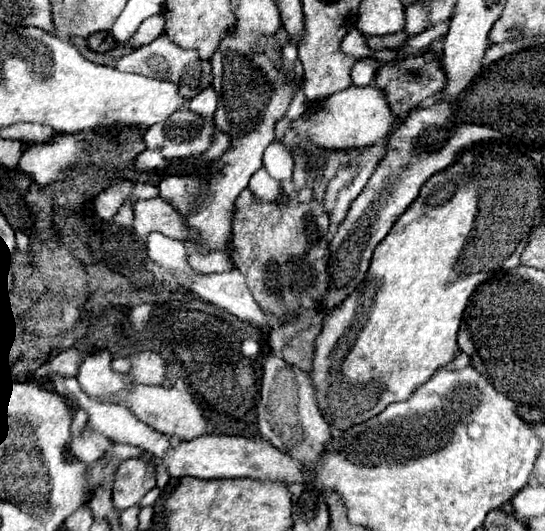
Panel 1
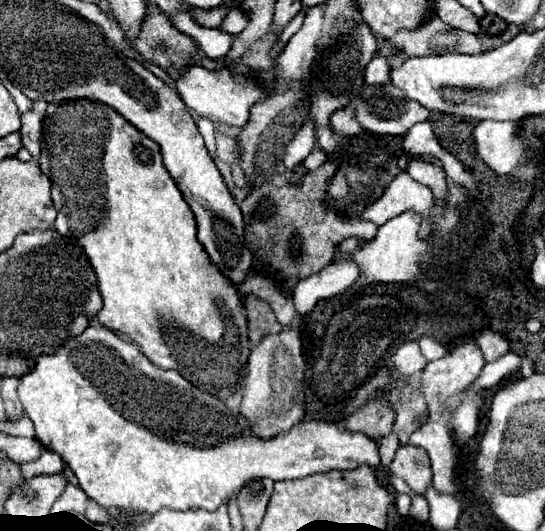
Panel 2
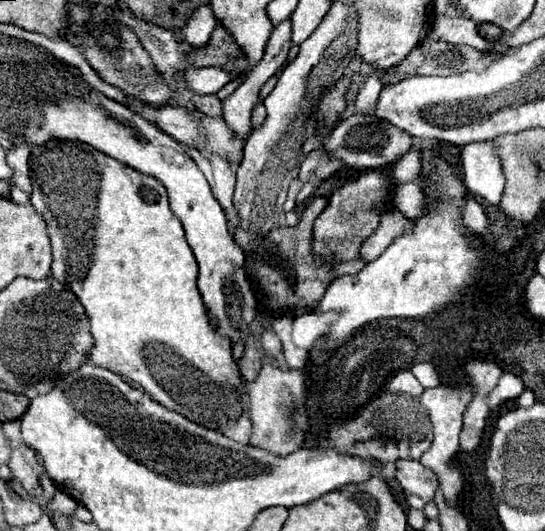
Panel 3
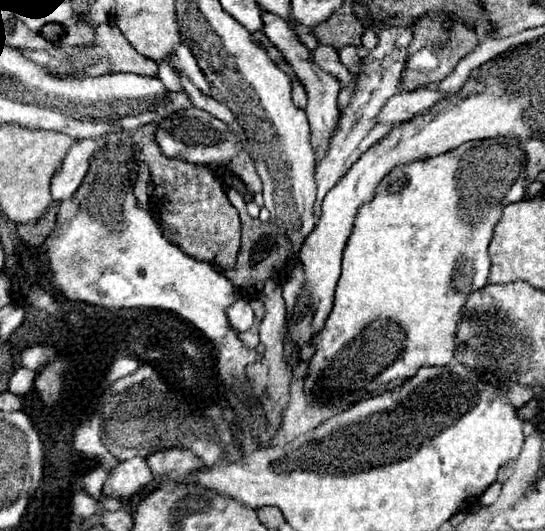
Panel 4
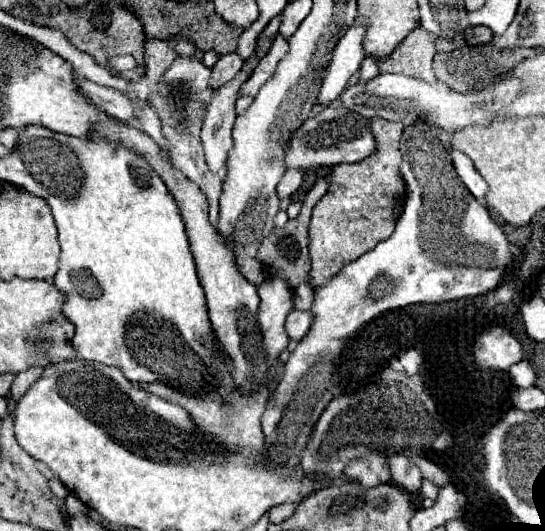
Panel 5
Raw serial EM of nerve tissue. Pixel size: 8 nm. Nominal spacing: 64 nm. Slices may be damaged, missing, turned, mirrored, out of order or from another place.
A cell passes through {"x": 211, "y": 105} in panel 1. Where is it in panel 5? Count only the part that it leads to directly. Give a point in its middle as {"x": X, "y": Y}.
{"x": 369, "y": 69}

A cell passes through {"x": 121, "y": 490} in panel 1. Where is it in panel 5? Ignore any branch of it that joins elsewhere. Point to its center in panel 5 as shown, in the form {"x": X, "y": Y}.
{"x": 404, "y": 474}

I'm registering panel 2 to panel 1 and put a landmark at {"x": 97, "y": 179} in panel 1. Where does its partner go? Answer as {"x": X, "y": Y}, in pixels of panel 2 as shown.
{"x": 470, "y": 164}

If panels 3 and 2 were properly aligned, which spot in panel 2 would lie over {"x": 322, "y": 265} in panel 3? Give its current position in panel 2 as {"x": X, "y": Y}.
{"x": 327, "y": 226}

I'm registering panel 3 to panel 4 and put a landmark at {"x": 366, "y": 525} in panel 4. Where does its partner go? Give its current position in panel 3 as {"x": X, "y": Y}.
{"x": 168, "y": 530}

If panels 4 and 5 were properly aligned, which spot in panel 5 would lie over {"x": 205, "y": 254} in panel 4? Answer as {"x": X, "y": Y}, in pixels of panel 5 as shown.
{"x": 351, "y": 253}

